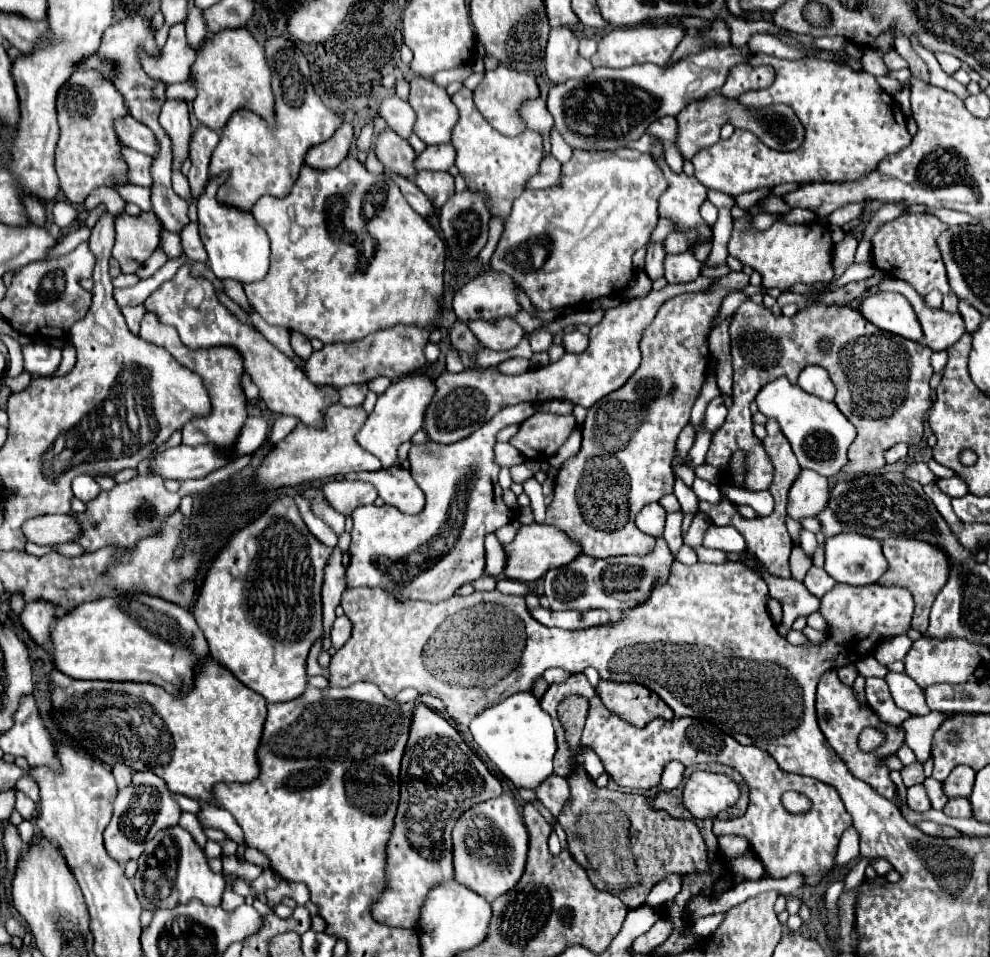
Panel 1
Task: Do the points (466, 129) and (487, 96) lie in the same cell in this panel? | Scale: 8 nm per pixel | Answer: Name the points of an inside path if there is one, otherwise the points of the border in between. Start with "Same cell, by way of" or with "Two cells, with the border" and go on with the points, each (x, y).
Two cells, with the border (473, 91), (474, 101), (479, 112), (495, 130), (510, 137), (517, 137), (527, 129)

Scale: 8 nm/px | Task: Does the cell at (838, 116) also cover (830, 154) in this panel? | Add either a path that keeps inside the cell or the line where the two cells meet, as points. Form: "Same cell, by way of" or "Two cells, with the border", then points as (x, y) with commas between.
Same cell, by way of (836, 135)

